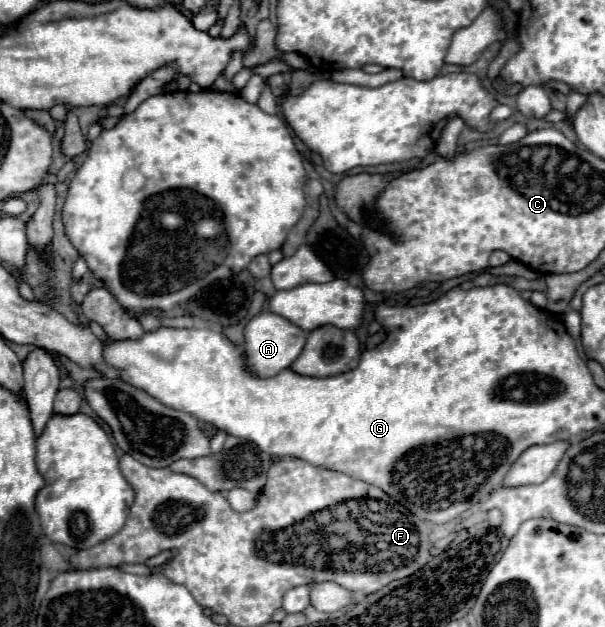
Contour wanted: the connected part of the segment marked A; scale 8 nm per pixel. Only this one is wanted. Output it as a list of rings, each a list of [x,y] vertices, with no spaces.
[[[274,312],[258,314],[256,318],[252,318],[248,322],[248,326],[244,330],[244,338],[246,338],[244,354],[246,354],[246,360],[248,360],[248,368],[260,378],[276,376],[284,368],[292,366],[292,362],[300,356],[300,352],[306,344],[306,336],[308,334],[302,328],[298,328],[296,324],[292,324],[284,316],[278,316]]]

